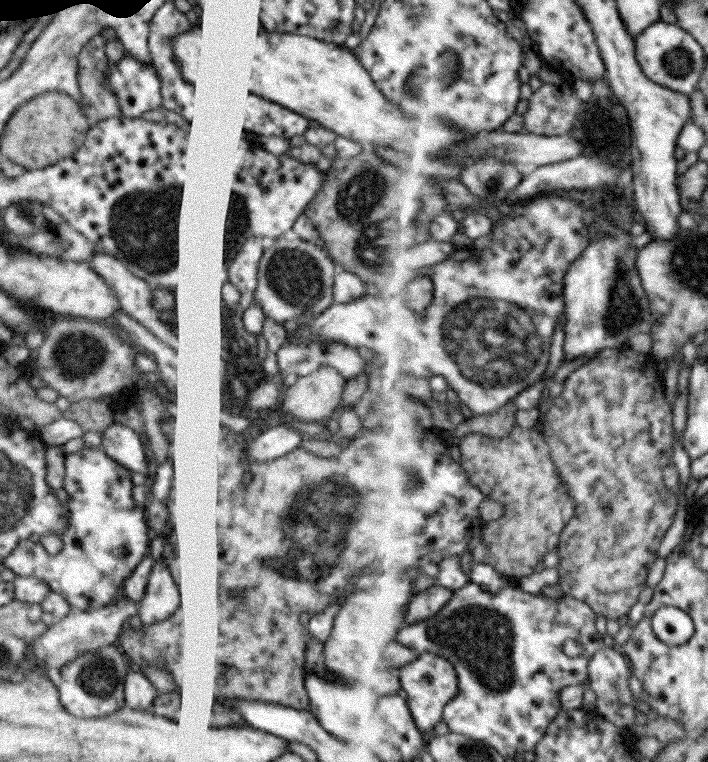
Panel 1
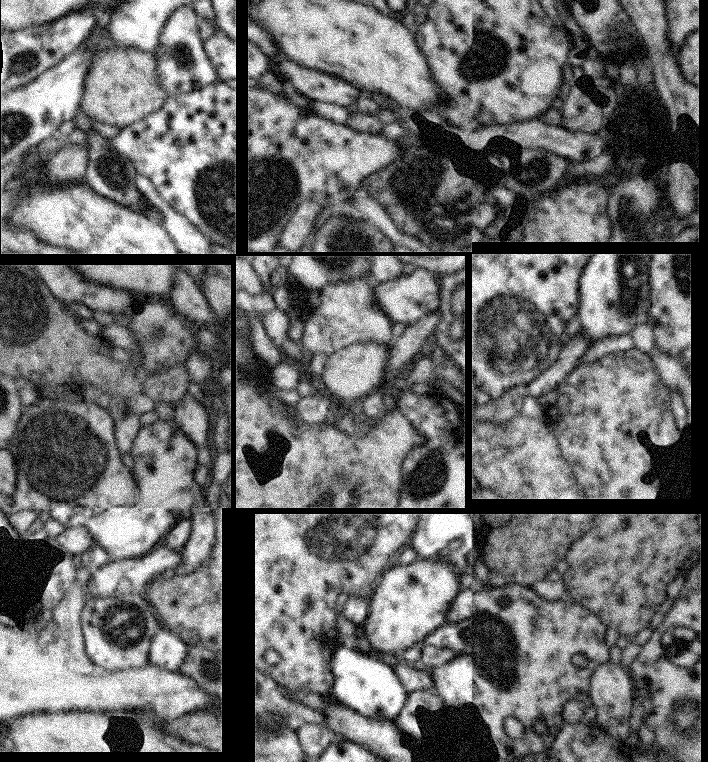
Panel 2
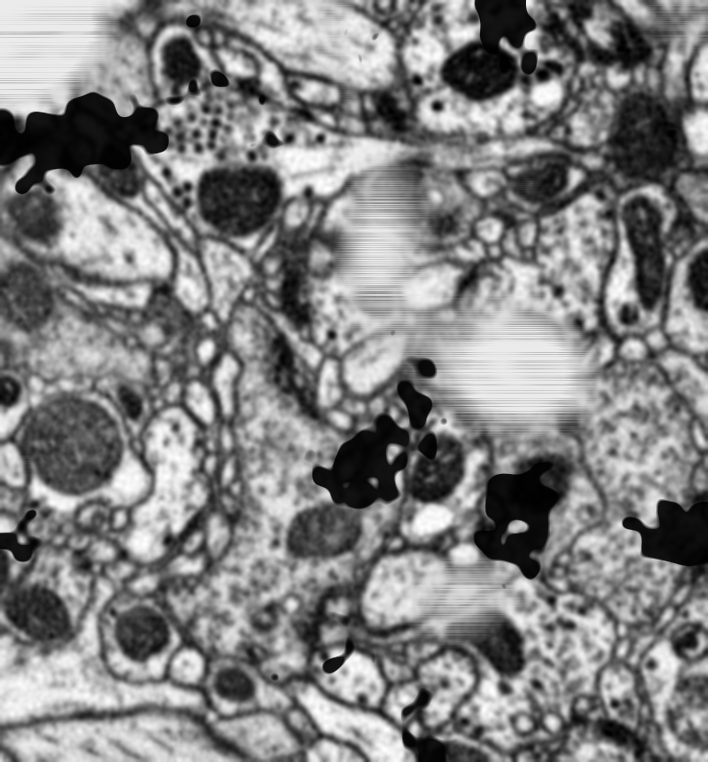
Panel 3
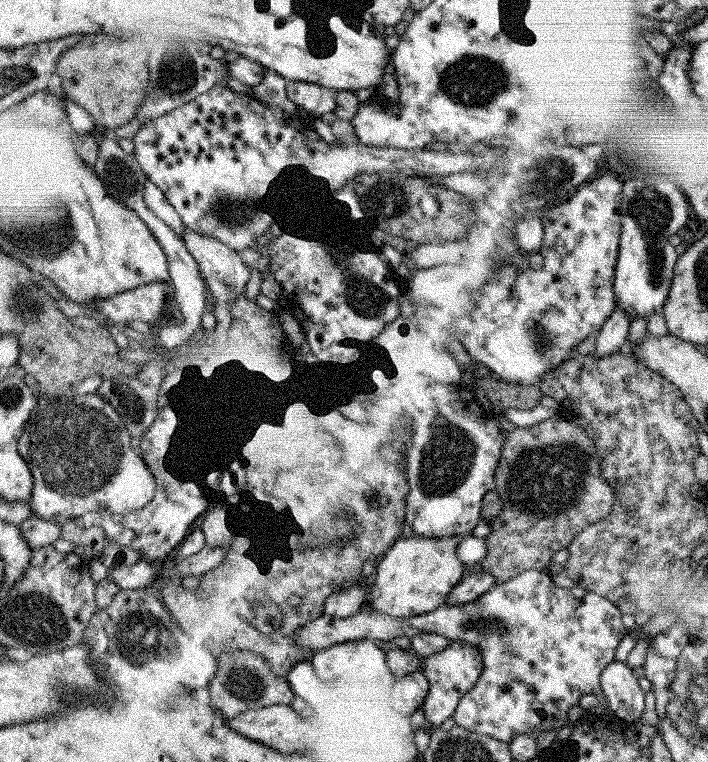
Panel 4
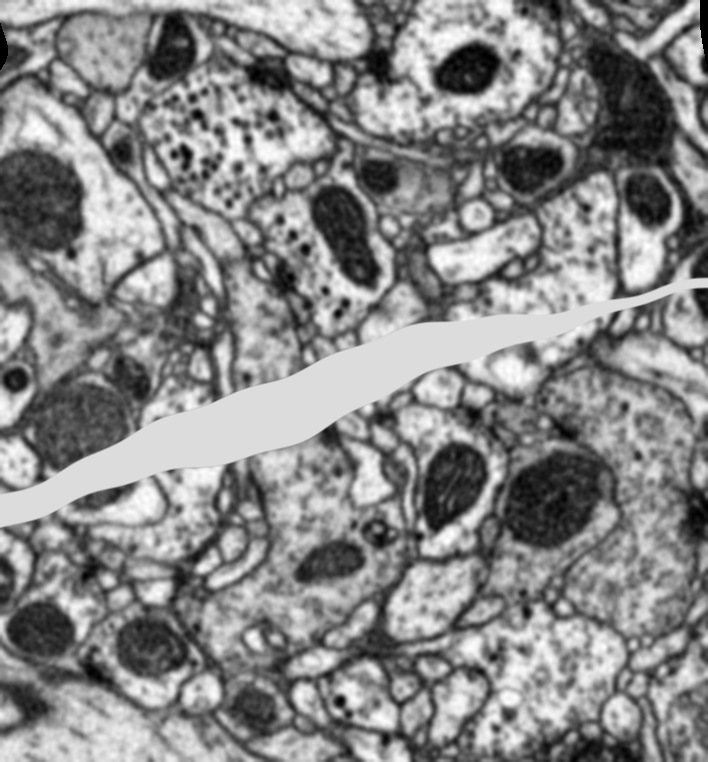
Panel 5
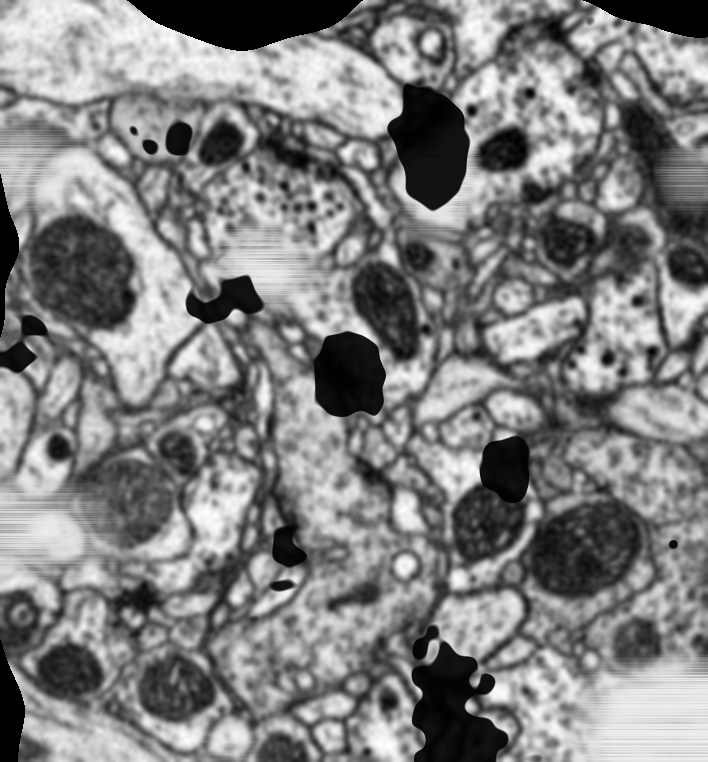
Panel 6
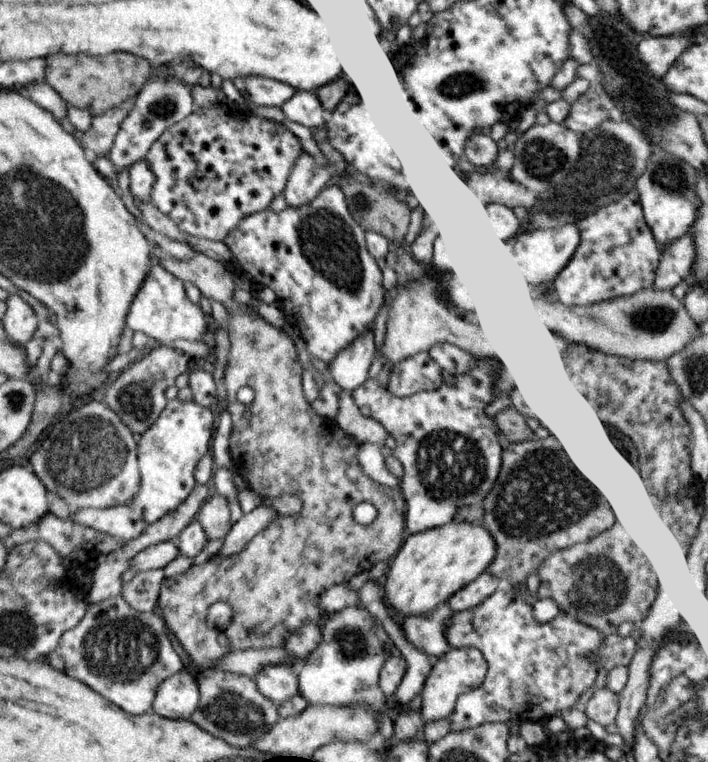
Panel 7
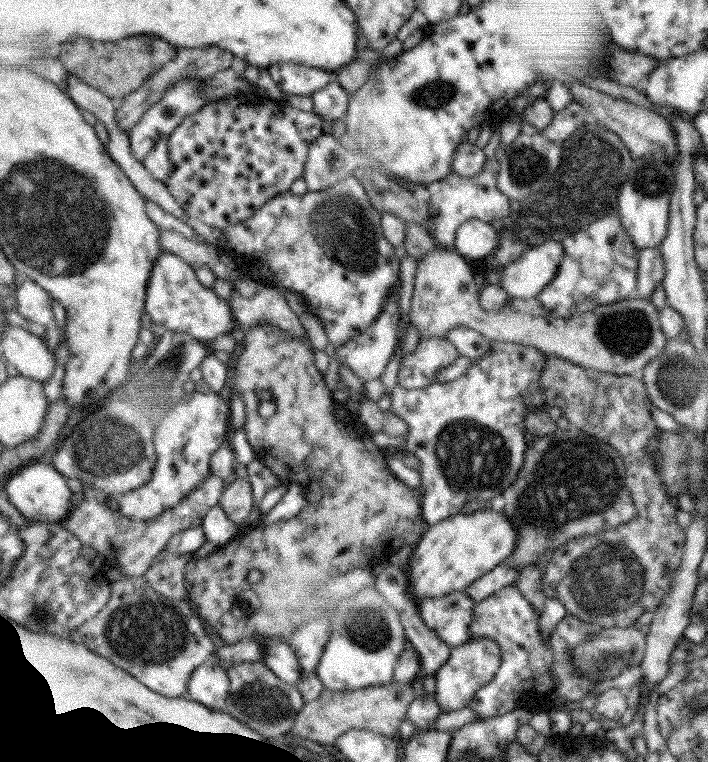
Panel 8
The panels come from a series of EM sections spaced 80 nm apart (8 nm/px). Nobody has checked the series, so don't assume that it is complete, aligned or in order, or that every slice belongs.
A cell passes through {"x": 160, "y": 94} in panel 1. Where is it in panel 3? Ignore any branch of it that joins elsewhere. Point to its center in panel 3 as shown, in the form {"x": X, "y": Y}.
{"x": 241, "y": 66}

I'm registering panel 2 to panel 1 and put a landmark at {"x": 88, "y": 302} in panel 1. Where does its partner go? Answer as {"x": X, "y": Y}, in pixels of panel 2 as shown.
{"x": 162, "y": 277}

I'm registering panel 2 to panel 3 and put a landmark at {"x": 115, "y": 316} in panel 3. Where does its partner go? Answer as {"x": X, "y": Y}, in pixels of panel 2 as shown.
{"x": 110, "y": 326}

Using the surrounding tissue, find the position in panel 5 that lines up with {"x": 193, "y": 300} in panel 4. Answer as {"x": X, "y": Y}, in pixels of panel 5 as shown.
{"x": 191, "y": 275}

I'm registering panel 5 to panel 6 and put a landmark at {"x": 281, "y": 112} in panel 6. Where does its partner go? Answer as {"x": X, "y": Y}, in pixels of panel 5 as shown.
{"x": 232, "y": 27}

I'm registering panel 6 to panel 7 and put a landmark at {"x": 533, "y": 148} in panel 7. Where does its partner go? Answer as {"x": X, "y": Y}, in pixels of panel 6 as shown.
{"x": 555, "y": 223}

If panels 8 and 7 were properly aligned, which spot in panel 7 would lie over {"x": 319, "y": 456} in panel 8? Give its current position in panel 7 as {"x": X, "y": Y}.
{"x": 303, "y": 466}

